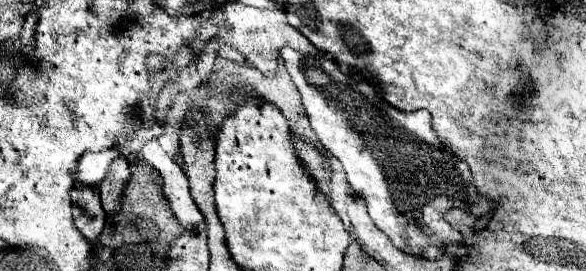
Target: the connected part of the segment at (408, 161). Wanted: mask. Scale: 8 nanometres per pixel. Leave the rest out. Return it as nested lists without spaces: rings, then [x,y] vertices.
[[[284,49],[280,55],[302,95],[302,105],[320,145],[342,163],[352,189],[366,201],[372,221],[392,239],[392,243],[416,255],[428,245],[442,249],[448,243],[460,243],[460,231],[452,229],[442,215],[452,207],[464,209],[466,205],[474,203],[476,187],[468,165],[454,153],[448,153],[448,149],[444,149],[436,139],[430,127],[430,113],[424,109],[404,113],[388,107],[388,103],[378,97],[376,87],[342,73],[340,67],[324,55],[304,55],[292,49]]]

